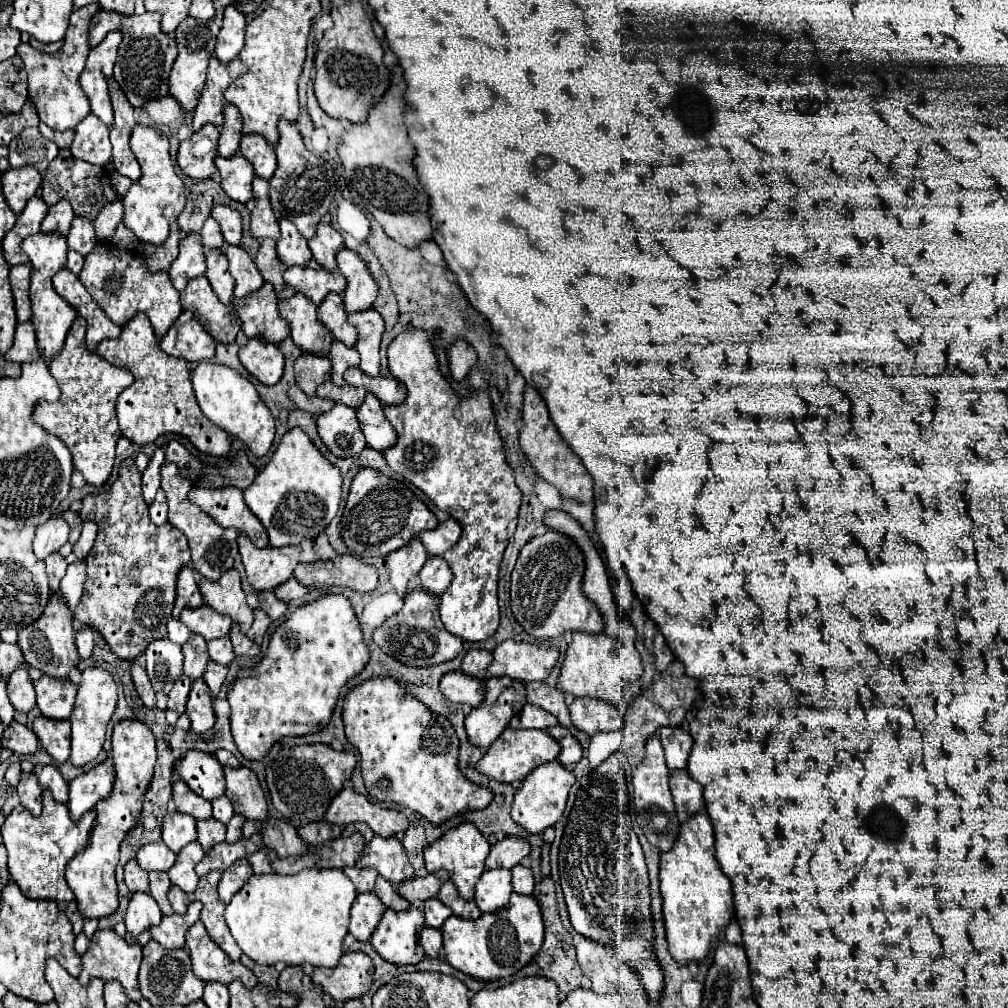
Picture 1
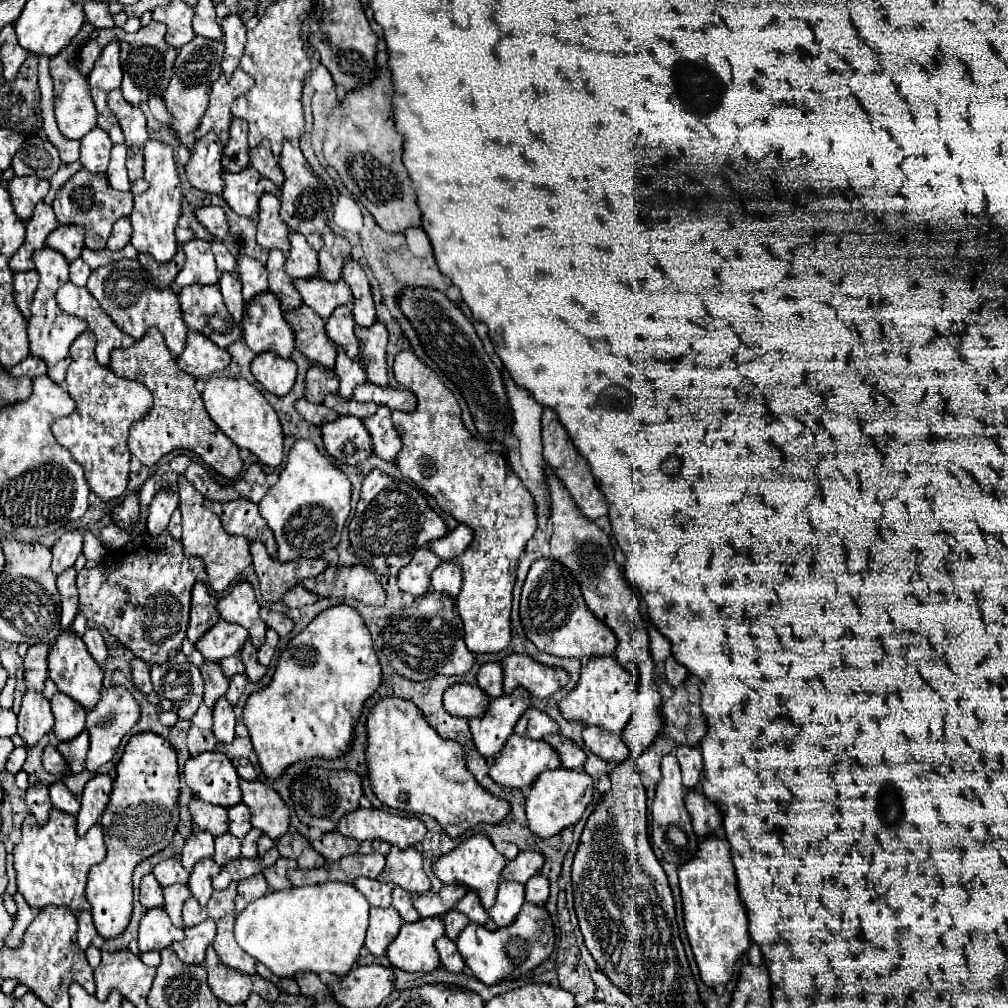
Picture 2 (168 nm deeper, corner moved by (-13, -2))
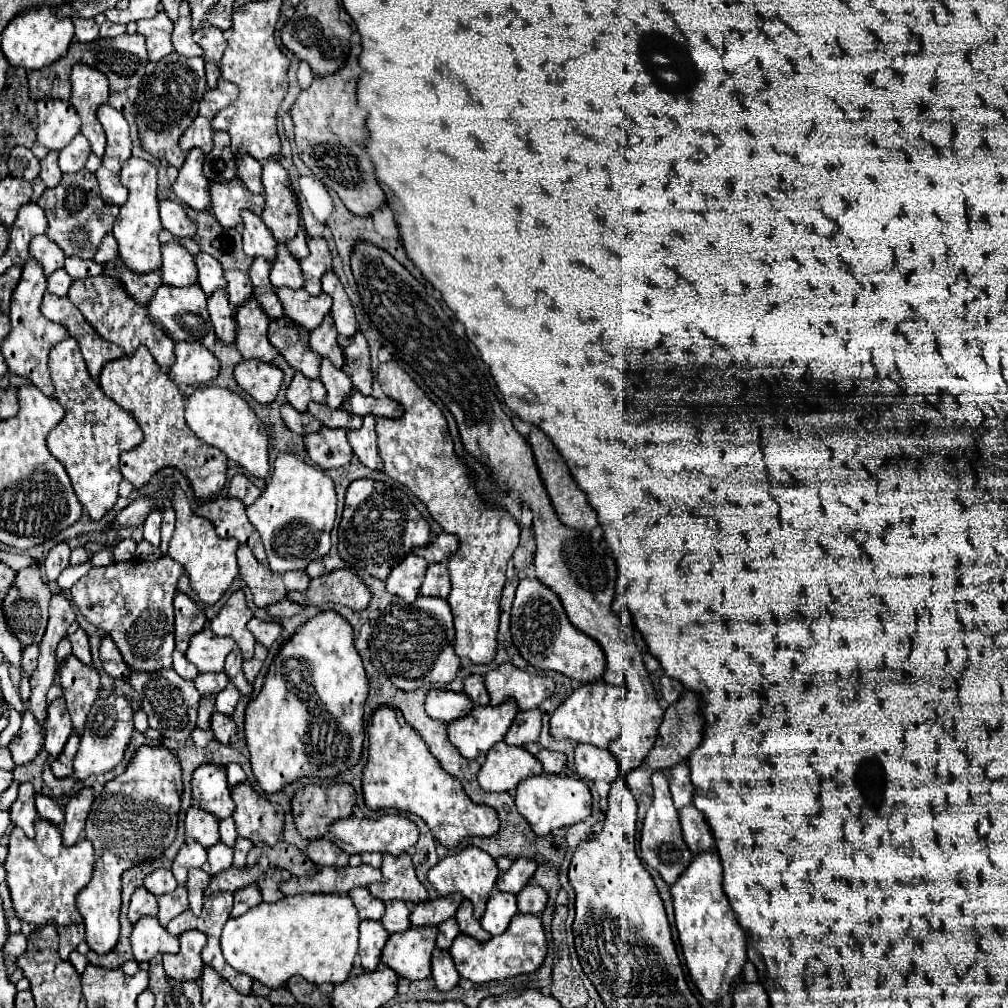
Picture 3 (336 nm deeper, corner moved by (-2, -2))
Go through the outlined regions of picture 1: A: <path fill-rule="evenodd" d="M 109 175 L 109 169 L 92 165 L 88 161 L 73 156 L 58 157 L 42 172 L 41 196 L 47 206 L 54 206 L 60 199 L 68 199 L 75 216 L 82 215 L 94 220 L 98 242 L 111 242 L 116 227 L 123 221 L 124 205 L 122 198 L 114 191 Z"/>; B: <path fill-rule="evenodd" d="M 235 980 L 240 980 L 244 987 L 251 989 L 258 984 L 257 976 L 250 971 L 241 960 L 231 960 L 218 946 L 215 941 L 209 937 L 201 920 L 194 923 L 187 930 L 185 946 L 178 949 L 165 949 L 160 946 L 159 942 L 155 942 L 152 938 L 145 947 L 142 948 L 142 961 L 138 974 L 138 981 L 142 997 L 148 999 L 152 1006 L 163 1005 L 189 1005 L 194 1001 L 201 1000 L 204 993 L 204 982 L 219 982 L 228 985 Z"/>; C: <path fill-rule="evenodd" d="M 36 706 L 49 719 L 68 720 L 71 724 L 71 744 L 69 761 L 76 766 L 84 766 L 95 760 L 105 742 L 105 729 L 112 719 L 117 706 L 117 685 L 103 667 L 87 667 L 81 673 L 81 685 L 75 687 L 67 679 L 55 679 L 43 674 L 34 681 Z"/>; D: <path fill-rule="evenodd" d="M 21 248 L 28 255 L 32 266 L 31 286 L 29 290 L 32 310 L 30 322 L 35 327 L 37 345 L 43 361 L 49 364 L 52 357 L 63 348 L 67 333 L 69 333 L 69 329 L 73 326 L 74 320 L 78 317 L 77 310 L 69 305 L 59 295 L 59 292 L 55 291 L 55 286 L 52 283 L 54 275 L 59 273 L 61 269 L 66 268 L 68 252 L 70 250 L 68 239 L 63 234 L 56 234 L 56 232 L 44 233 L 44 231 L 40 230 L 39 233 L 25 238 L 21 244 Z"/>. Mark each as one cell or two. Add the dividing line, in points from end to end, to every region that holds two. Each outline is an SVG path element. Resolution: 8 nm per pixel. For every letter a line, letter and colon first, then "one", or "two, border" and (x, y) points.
A: two, border (118, 197), (109, 201), (98, 212), (94, 220)
B: two, border (184, 947), (189, 954), (191, 969), (204, 981)
C: two, border (77, 689), (73, 705), (68, 720)
D: one

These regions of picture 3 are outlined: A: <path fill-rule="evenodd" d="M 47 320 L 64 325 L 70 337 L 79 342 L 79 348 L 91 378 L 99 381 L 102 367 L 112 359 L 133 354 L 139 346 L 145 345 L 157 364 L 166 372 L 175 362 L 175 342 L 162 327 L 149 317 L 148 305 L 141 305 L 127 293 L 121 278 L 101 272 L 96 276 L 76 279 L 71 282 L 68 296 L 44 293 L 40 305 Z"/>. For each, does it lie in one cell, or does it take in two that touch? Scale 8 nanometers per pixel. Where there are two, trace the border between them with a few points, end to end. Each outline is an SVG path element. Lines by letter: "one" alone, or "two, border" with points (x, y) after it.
A: two, border (68, 296), (89, 323), (103, 337), (115, 343), (124, 353)

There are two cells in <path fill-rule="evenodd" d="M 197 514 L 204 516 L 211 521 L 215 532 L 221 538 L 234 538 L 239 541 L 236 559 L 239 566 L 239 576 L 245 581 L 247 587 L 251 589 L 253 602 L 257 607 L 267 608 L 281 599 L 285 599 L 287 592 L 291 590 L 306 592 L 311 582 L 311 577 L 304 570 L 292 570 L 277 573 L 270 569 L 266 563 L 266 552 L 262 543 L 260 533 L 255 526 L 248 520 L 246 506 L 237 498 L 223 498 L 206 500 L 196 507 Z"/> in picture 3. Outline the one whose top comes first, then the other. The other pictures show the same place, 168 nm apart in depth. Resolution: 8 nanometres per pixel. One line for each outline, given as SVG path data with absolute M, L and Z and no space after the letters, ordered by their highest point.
M237 498L206 500L196 507L197 514L211 521L221 538L234 538L252 549L259 563L266 563L266 552L260 533L248 520L246 506Z
M245 544L237 548L236 559L239 576L251 589L253 602L257 607L267 608L281 599L285 599L291 590L306 592L311 577L304 570L292 570L277 573L267 563L259 563L252 549Z

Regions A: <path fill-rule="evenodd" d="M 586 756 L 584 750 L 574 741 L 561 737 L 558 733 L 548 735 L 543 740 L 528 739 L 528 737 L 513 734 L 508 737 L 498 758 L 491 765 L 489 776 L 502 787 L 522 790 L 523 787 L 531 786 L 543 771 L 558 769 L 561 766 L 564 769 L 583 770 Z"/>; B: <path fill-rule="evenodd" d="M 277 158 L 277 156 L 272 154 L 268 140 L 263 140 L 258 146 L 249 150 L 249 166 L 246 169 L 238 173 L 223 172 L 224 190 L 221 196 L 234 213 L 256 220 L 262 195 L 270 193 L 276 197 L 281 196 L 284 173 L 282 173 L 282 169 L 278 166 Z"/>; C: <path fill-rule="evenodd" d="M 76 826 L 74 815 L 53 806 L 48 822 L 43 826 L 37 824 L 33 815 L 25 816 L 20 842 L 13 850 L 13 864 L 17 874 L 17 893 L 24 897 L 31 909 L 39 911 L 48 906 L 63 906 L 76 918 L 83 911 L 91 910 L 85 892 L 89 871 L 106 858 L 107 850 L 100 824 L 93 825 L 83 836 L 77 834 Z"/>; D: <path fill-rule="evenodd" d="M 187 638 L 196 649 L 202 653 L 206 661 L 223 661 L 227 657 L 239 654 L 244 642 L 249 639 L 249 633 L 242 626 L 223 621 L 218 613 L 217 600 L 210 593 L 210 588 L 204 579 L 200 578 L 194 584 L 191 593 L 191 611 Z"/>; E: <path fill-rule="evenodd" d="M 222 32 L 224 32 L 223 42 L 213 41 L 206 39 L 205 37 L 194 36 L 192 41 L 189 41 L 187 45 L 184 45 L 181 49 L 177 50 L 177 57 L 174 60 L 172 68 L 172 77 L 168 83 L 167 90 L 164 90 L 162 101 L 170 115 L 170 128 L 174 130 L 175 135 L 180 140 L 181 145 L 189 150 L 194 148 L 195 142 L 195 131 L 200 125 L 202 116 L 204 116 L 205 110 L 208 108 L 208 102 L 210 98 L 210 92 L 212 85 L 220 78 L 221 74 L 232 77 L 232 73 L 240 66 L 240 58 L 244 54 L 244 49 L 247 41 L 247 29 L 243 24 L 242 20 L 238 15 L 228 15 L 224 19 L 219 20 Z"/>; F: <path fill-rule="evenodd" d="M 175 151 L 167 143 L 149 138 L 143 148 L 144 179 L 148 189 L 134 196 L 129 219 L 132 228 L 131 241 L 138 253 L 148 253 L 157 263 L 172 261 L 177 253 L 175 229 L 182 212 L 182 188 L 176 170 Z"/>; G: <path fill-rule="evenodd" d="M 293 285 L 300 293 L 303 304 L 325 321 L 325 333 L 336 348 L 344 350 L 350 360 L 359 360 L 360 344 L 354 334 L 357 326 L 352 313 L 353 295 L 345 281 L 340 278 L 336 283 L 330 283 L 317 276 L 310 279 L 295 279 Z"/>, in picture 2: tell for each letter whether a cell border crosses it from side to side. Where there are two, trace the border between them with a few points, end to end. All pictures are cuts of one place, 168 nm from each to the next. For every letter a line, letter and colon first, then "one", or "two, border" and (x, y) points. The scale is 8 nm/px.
A: two, border (542, 740), (555, 751), (561, 765)
B: two, border (249, 166), (251, 165), (262, 176), (280, 188)
C: one
D: two, border (221, 618), (207, 631), (194, 643)
E: two, border (223, 42), (224, 48), (220, 61), (221, 73)
F: one
G: two, border (351, 308), (347, 305), (338, 306), (326, 321)

